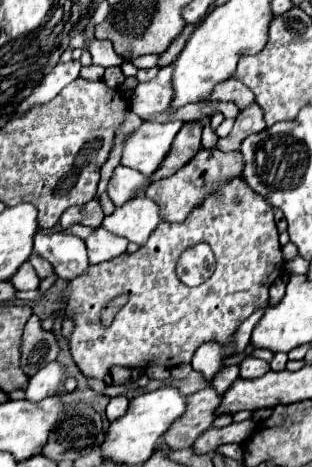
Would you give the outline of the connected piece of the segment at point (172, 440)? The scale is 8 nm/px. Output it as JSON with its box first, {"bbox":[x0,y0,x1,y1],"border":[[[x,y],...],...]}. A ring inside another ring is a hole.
{"bbox":[164,388,222,450],"border":[[[206,388],[202,392],[188,396],[186,412],[164,434],[164,438],[172,450],[190,448],[194,444],[194,440],[212,426],[212,422],[216,418],[216,408],[220,406],[222,396],[216,394],[214,388]],[[202,392],[212,392],[212,394],[204,396]],[[202,398],[206,398],[206,400],[202,400]]]}

